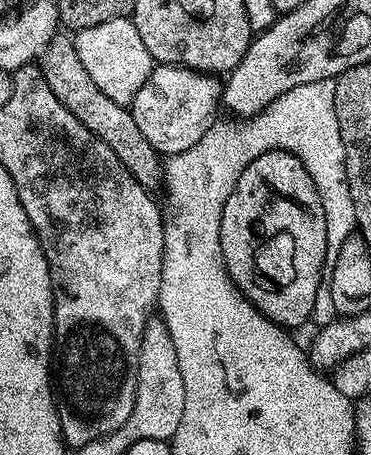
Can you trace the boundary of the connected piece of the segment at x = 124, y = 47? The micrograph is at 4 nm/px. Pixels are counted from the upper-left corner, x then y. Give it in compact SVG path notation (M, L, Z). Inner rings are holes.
M132 18L112 19L103 21L103 25L88 27L76 32L72 42L88 76L113 103L129 105L139 89L150 82L155 64L151 53L147 53L147 45L139 38L139 29L135 29Z

